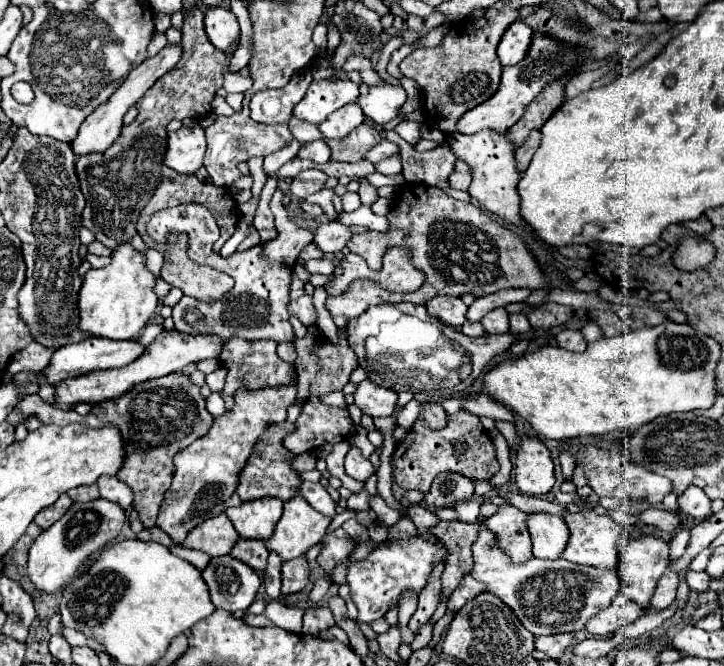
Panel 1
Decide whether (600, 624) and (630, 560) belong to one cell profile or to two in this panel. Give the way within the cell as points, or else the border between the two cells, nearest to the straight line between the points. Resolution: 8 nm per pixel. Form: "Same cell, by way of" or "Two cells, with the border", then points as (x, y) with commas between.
Two cells, with the border (623, 590), (629, 599), (643, 607), (646, 612)

